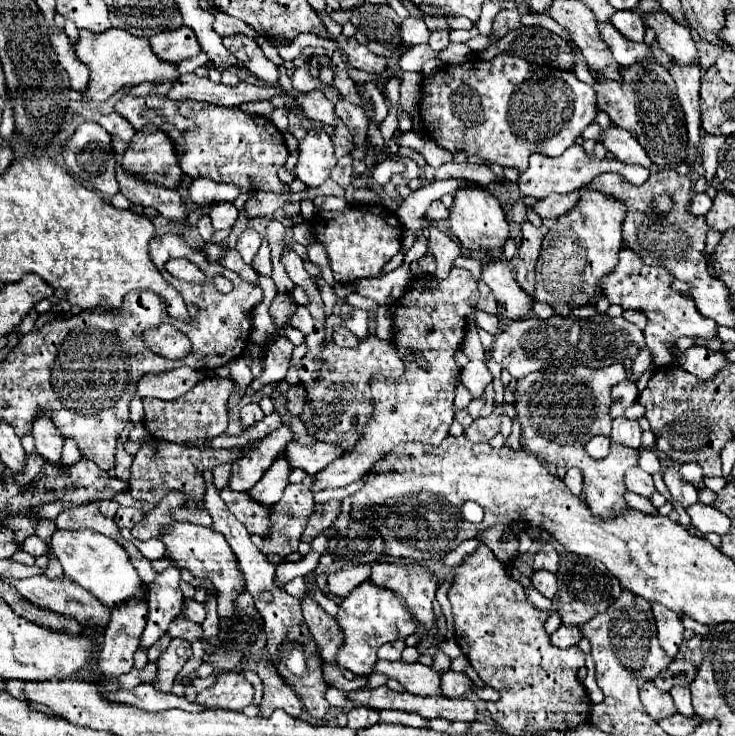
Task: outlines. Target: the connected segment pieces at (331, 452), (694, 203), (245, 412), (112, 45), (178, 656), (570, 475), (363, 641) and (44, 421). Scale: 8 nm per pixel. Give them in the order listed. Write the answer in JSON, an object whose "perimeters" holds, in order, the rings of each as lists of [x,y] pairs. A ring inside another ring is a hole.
{"perimeters":[[[[289,441],[283,449],[285,459],[293,469],[303,469],[307,475],[315,475],[323,471],[335,457],[341,457],[345,451],[339,447],[331,447],[331,443],[313,443],[313,445],[299,445],[297,441]]],[[[697,193],[691,199],[691,213],[693,215],[707,215],[711,205],[713,205],[713,201],[707,197],[707,193]]],[[[247,403],[245,407],[241,407],[239,417],[241,417],[243,431],[247,431],[249,427],[253,427],[257,421],[263,419],[263,411],[259,409],[259,403]]],[[[115,27],[103,33],[81,31],[81,39],[75,45],[75,53],[91,69],[91,91],[87,91],[87,95],[91,95],[91,101],[107,101],[113,93],[127,85],[139,85],[145,81],[159,85],[175,81],[179,77],[177,65],[159,59],[151,49],[149,39],[135,37],[129,31]]],[[[171,639],[169,647],[157,659],[157,677],[151,681],[159,691],[171,691],[177,673],[191,657],[191,643],[187,639]]],[[[572,467],[567,471],[567,475],[565,475],[565,485],[569,487],[569,491],[573,493],[573,495],[581,495],[583,489],[583,473],[581,469],[577,467]]],[[[363,581],[351,595],[343,599],[339,605],[337,625],[343,631],[343,643],[337,651],[337,663],[341,669],[349,669],[357,677],[369,677],[377,659],[377,649],[389,641],[407,639],[417,631],[417,621],[409,613],[409,609],[403,605],[403,601],[389,589],[377,587],[371,581]]],[[[39,413],[33,423],[33,437],[37,445],[37,453],[43,455],[47,461],[53,465],[59,463],[61,459],[61,449],[63,449],[63,435],[59,435],[57,427],[51,423],[49,413]]]]}

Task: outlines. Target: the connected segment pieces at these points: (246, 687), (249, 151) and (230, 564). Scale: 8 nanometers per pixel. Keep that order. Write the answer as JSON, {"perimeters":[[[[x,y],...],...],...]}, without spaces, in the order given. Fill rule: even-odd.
{"perimeters":[[[[221,671],[211,689],[197,695],[199,703],[219,709],[243,711],[253,699],[253,685],[245,679],[241,671]]],[[[129,93],[121,97],[121,101],[115,105],[115,111],[121,113],[131,125],[155,125],[163,133],[167,133],[179,153],[179,165],[183,173],[189,179],[207,177],[217,183],[235,183],[241,193],[253,189],[253,191],[273,191],[283,193],[285,185],[279,181],[277,171],[285,165],[289,151],[283,139],[283,133],[265,117],[259,115],[247,115],[239,111],[237,107],[219,107],[199,101],[171,101],[161,95],[147,95],[147,97],[131,97]]],[[[173,523],[159,533],[159,539],[165,543],[165,559],[171,559],[177,569],[187,569],[193,577],[209,577],[213,581],[215,589],[219,591],[219,599],[217,599],[219,618],[233,617],[235,599],[243,591],[243,579],[237,567],[237,559],[225,537],[209,527],[201,527],[193,523]]]]}

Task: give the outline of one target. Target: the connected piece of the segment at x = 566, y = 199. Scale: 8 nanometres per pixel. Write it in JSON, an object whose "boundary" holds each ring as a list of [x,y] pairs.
{"boundary":[[[573,191],[571,195],[551,195],[543,201],[537,201],[535,205],[531,205],[531,209],[541,217],[541,219],[559,219],[561,215],[565,215],[571,207],[575,207],[575,203],[579,201],[579,191]]]}

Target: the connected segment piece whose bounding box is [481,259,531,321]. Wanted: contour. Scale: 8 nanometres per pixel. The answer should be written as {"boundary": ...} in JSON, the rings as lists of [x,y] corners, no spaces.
{"boundary":[[[497,259],[483,263],[481,281],[493,291],[493,297],[505,307],[509,319],[521,319],[531,309],[531,299],[523,295],[523,289],[515,283],[511,267],[507,261]]]}

